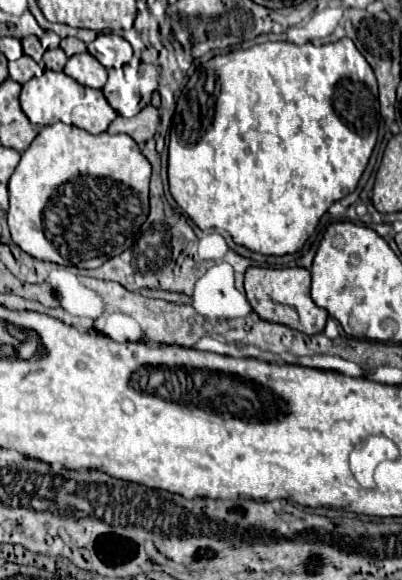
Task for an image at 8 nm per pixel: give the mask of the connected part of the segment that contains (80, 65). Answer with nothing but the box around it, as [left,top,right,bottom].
[64,53,106,89]

